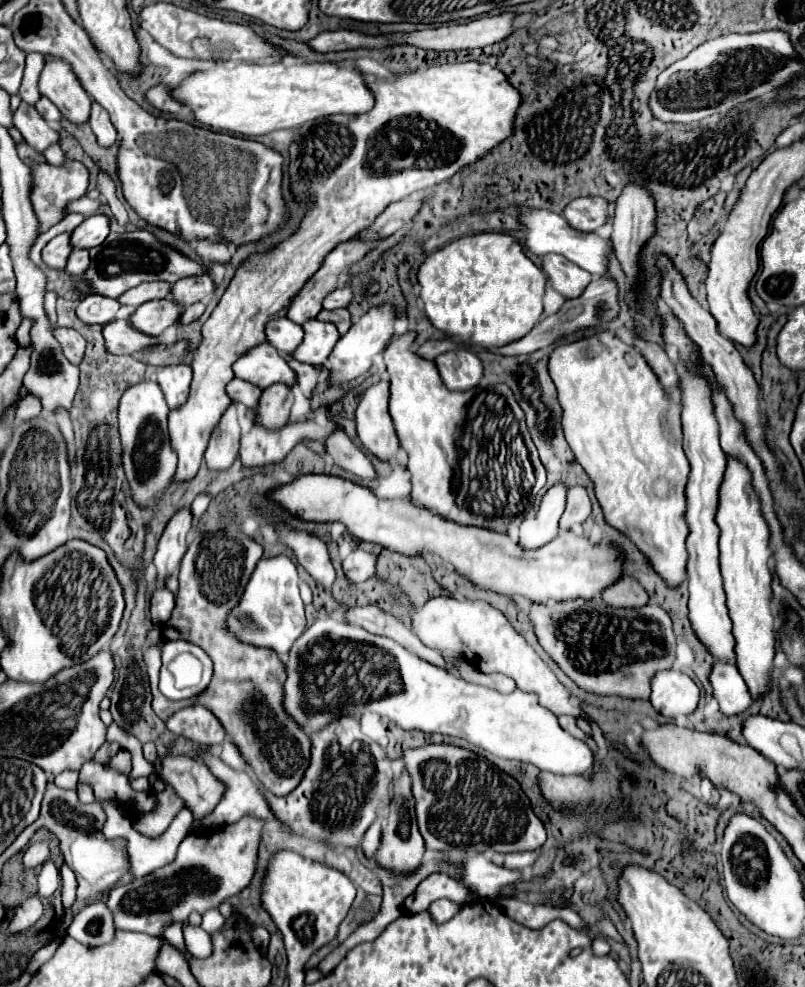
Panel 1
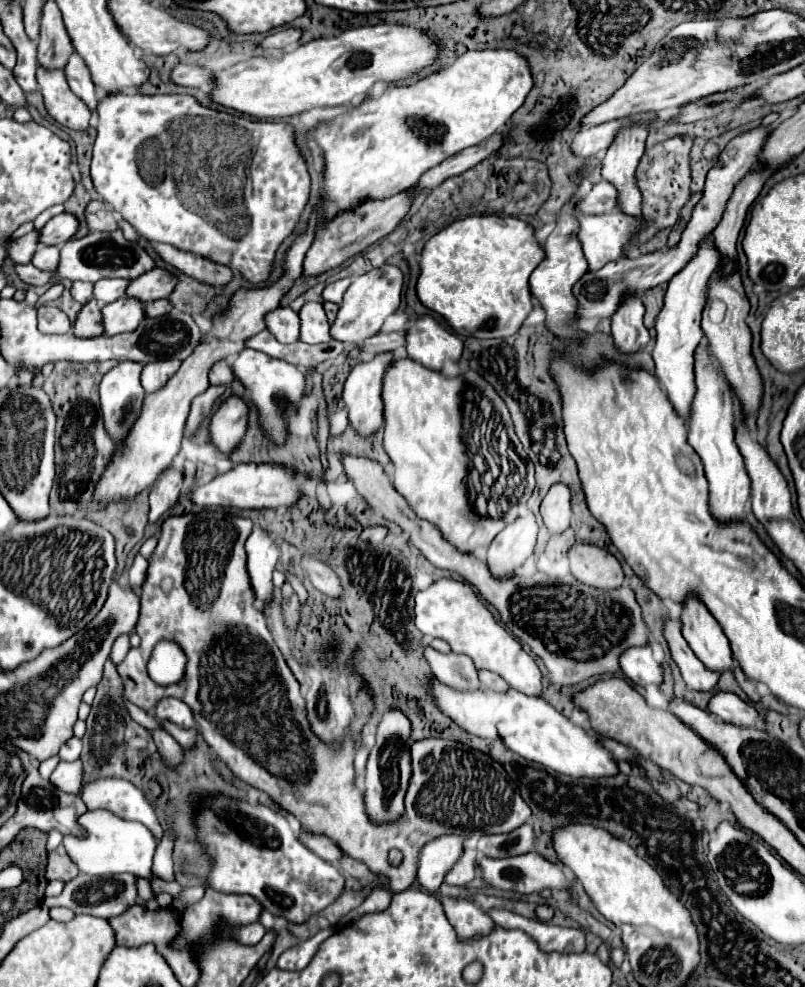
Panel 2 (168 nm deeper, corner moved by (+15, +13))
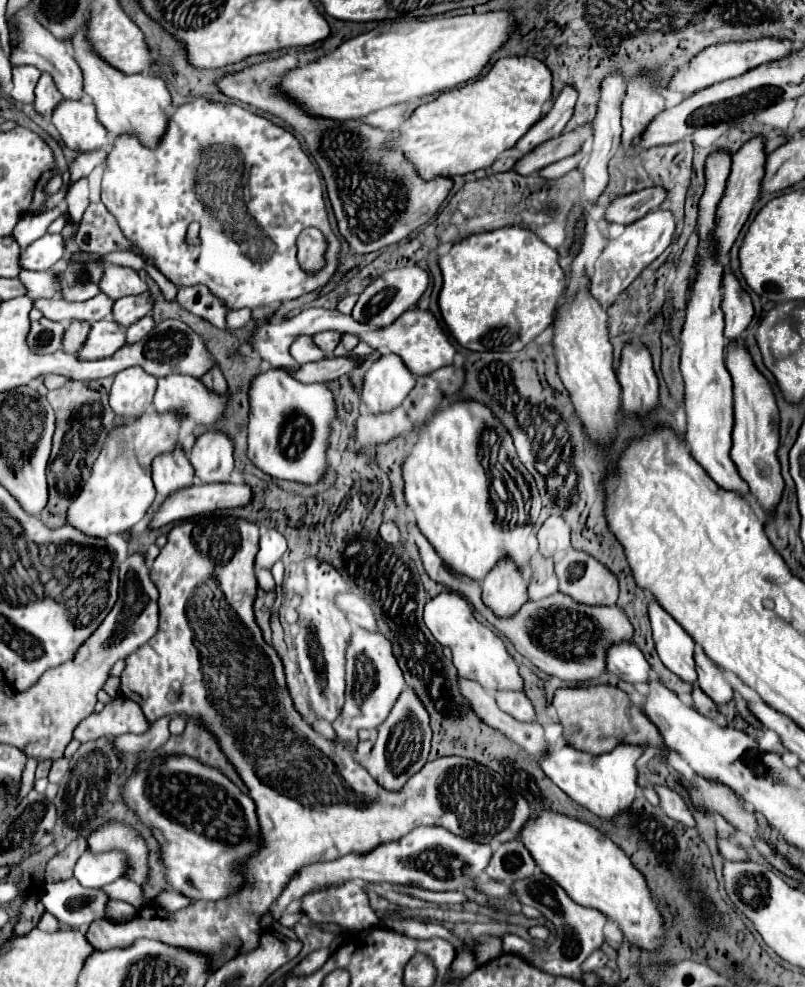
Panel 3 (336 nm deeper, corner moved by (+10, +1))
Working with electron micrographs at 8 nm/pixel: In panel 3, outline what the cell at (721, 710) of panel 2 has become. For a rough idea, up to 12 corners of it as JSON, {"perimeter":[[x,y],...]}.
{"perimeter":[[692,690],[694,708],[702,716],[712,718],[718,708],[698,690]]}

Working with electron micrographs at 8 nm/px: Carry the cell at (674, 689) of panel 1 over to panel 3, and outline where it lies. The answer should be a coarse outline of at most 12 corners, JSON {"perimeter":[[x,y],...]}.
{"perimeter":[[632,642],[606,652],[606,670],[648,682],[650,664]]}

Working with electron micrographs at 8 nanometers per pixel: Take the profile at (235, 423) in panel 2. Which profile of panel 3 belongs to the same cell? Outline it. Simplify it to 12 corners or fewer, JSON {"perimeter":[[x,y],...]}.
{"perimeter":[[198,436],[188,458],[200,482],[228,482],[232,440]]}

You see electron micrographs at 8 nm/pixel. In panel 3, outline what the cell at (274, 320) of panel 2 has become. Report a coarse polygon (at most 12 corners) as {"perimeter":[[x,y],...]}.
{"perimeter":[[298,338],[290,354],[298,364],[324,360],[312,338]]}

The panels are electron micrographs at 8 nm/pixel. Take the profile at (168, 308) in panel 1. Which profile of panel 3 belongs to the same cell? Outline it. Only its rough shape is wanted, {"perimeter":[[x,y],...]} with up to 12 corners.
{"perimeter":[[94,322],[78,360],[108,358],[124,346],[126,328]]}

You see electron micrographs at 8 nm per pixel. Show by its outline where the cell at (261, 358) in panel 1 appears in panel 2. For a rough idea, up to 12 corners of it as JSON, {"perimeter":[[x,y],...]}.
{"perimeter":[[243,348],[233,372],[271,440],[307,388],[293,364]]}

